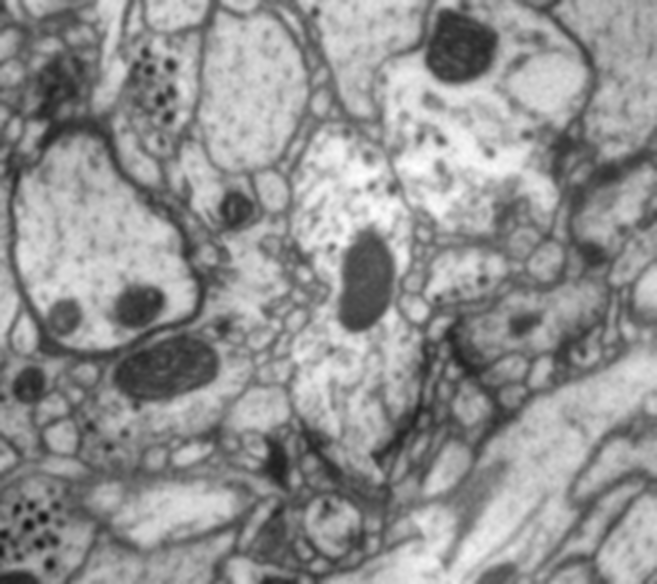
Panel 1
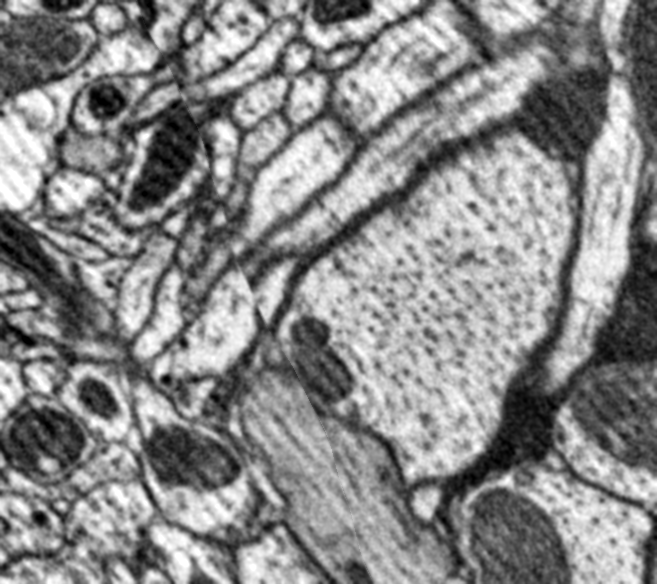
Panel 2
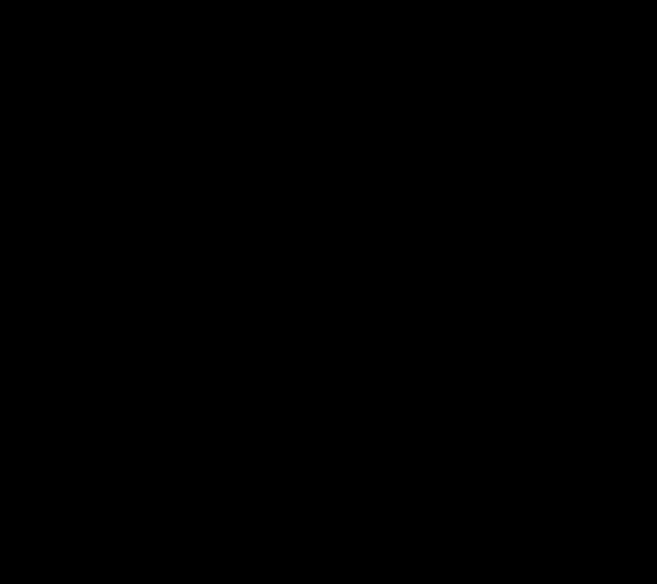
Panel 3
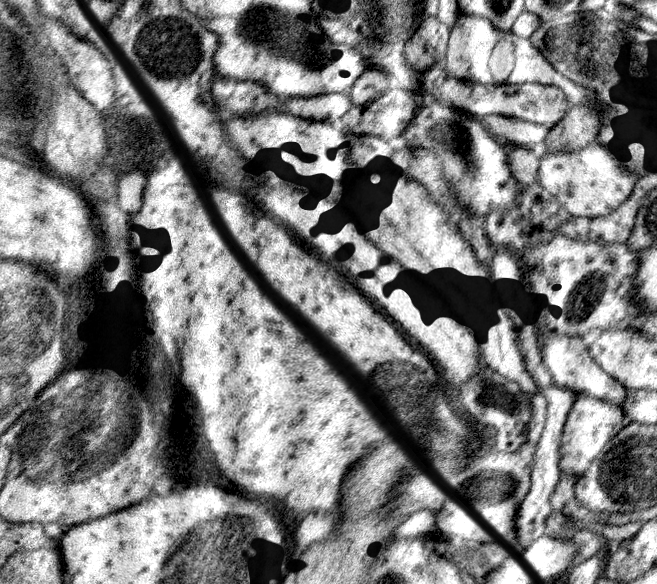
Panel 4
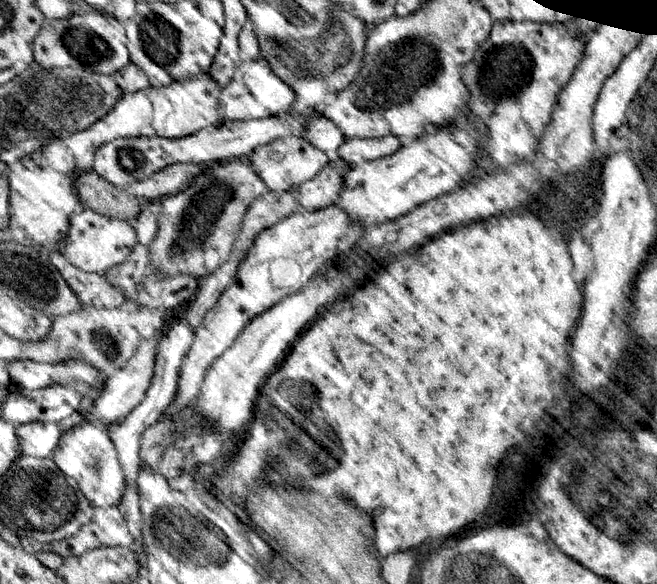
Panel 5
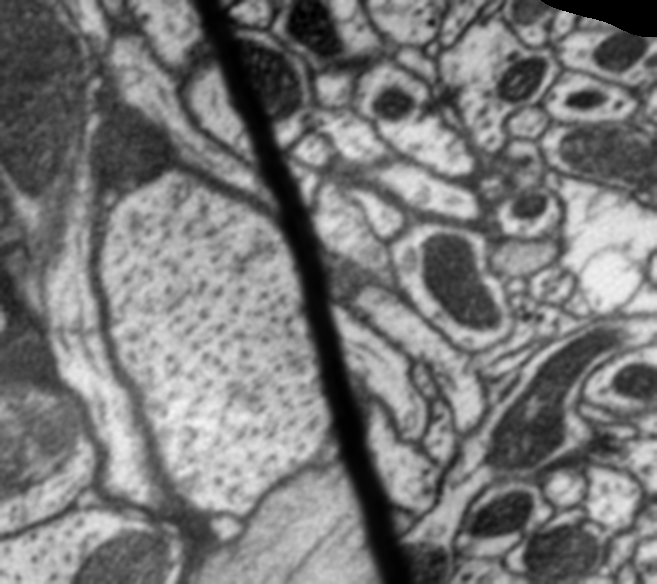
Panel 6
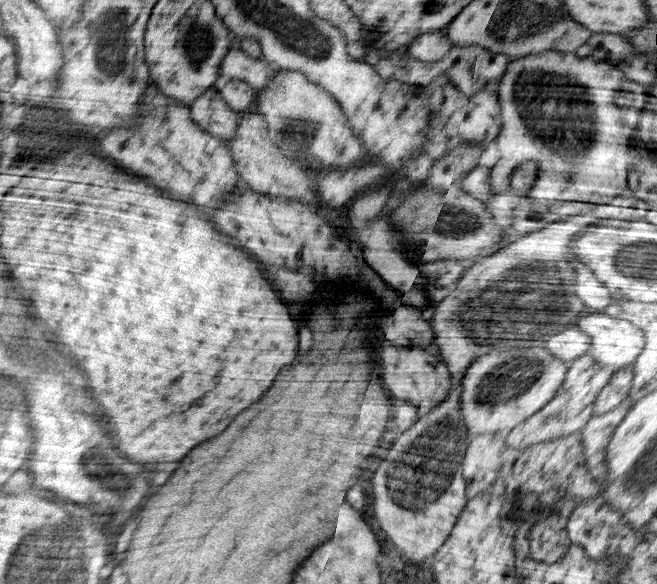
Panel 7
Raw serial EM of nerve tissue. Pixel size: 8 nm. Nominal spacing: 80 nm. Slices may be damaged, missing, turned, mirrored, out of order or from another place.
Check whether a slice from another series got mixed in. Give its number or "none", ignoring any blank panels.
1

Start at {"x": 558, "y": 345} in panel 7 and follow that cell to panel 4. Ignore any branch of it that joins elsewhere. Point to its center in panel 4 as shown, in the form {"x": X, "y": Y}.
{"x": 646, "y": 407}

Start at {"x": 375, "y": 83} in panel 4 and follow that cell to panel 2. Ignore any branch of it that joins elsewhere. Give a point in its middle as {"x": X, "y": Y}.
{"x": 295, "y": 57}

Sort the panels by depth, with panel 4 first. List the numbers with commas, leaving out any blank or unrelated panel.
4, 5, 2, 6, 7

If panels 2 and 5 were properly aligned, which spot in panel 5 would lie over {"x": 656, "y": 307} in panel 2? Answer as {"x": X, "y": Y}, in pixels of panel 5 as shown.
{"x": 654, "y": 380}

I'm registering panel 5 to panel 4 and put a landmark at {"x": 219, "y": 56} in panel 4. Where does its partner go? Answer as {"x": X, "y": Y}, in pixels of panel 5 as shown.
{"x": 454, "y": 87}

